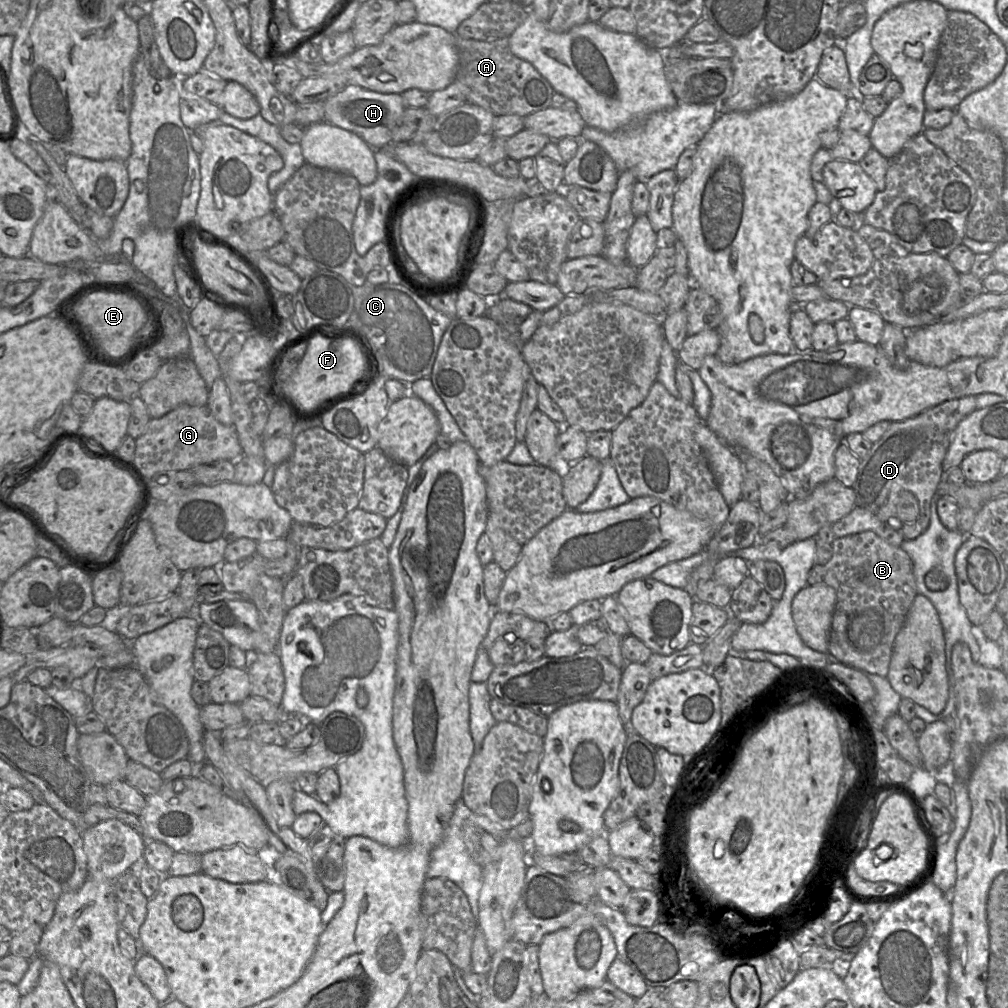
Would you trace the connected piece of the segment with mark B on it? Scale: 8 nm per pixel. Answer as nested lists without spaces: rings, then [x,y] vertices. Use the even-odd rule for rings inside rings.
[[[870,530],[837,537],[831,545],[833,549],[831,559],[824,565],[815,564],[807,577],[808,585],[827,584],[836,591],[828,652],[840,663],[865,673],[887,677],[895,638],[918,594],[913,561],[900,546],[890,545]]]

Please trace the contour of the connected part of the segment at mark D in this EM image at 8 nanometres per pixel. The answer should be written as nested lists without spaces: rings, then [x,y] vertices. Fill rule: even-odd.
[[[968,395],[944,401],[905,420],[891,422],[888,430],[861,459],[858,477],[852,486],[856,506],[866,508],[889,525],[895,520],[898,525],[892,523],[890,527],[901,529],[906,540],[924,533],[930,524],[932,499],[945,479],[942,463],[951,437],[958,424],[976,409],[976,396]],[[902,491],[911,492],[919,502],[920,515],[914,523],[898,520],[897,496]]]

